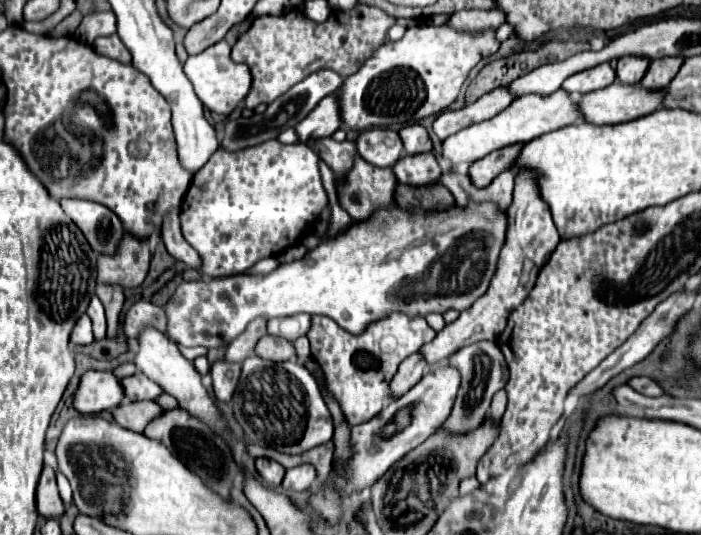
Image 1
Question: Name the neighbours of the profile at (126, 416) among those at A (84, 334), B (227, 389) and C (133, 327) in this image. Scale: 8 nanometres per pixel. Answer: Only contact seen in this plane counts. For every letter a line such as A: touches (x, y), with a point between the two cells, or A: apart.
A: apart
B: apart
C: apart

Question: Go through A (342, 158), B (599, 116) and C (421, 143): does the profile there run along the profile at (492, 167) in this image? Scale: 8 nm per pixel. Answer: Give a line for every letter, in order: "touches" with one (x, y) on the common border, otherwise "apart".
A: apart
B: apart
C: apart

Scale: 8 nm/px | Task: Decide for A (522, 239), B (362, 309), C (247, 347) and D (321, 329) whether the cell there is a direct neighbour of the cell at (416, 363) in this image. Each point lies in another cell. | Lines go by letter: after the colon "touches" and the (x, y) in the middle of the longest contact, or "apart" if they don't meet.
A: touches (425, 358)
B: apart
C: apart
D: touches (397, 370)

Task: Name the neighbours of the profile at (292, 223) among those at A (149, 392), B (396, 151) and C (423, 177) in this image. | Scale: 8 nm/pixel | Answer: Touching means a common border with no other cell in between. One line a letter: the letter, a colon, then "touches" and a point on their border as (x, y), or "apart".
A: apart
B: apart
C: apart

